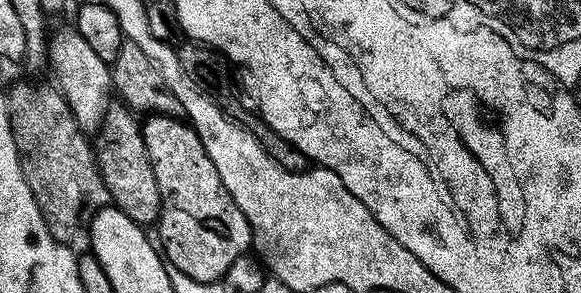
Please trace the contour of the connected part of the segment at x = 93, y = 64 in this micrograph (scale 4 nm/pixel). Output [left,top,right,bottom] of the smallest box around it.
[48,26,114,133]

